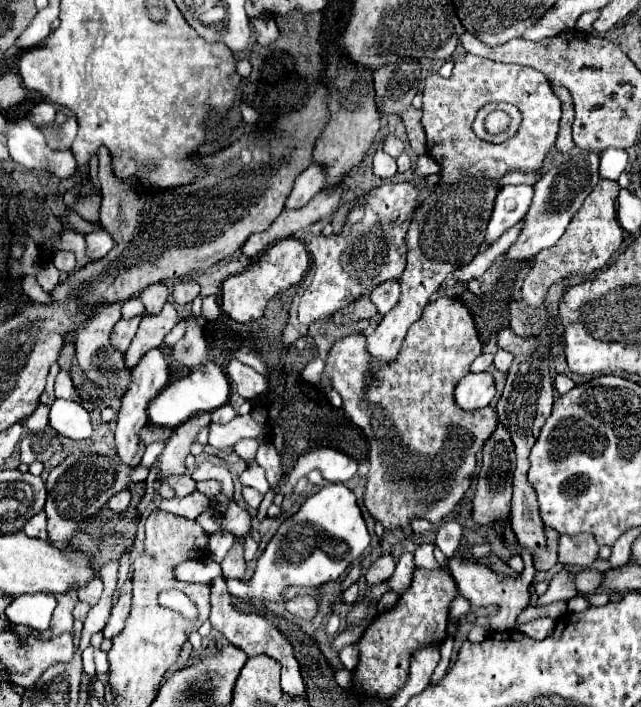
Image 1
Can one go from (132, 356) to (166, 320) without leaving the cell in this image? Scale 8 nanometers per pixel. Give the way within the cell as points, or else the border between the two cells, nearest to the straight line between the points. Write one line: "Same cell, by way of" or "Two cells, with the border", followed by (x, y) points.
Same cell, by way of (151, 331)

